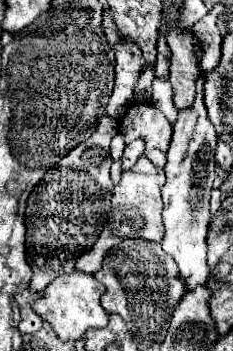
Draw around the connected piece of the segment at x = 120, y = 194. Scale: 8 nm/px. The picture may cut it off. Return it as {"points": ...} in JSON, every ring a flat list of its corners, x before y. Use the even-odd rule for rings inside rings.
{"points":[[142,155,130,171,122,171,120,183,112,191,112,209,108,213,108,221,106,221,98,241,92,245,92,249,80,255,80,259,76,263,76,271,82,271,82,273,98,271,108,249,114,247,116,243,124,241,126,237,160,241,164,237,162,199,160,199,162,185,164,185,164,171,160,167,154,167,150,163,150,159,146,159,146,155]]}

